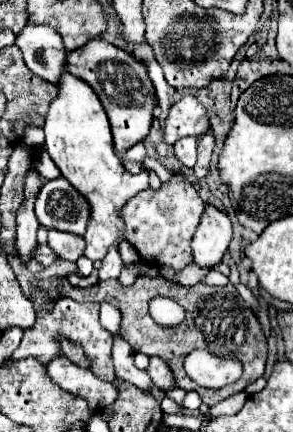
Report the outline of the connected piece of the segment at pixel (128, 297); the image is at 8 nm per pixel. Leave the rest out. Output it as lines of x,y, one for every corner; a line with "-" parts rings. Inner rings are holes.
141,276
137,278
129,288
123,288
119,280
105,280
99,282
97,286
91,288
75,288
69,284
67,278
59,278
59,298
73,298
77,302
107,302
113,304
121,312
121,326
119,326
119,336
131,344
135,352
143,352
147,356
159,356
163,358
169,368
175,374
175,384
183,390
195,390
201,400
207,406
215,406
217,402
225,400
231,394
237,394
245,390
247,384
255,382
257,378
263,376
265,372
265,360
267,360
267,342
265,334
259,326
259,320
251,308
243,302
243,298
237,294
233,284
227,286
207,286
203,282
185,288
177,286
173,282
167,282
163,278
147,278
-
161,294
171,294
171,300
179,302
185,308
185,320
179,326
165,328
153,322
149,314
149,300
-
197,348
211,348
211,352
219,352
223,358
235,358
243,364
243,376
239,382
229,384
221,390
211,390
211,388
201,388
197,386
191,378
187,378
183,370
183,360
189,352

